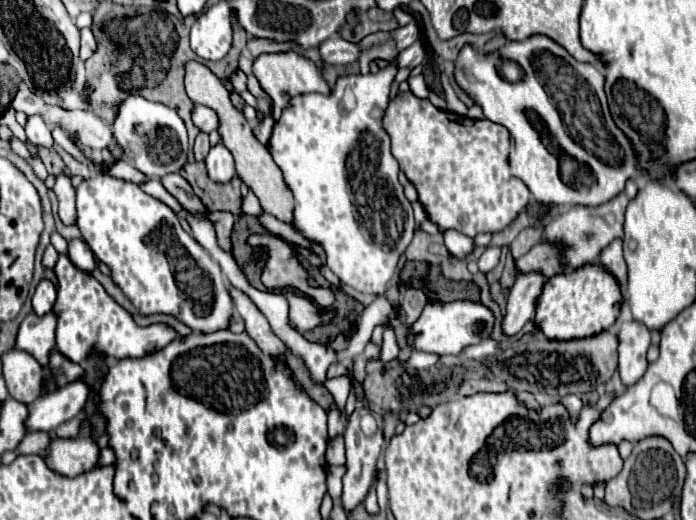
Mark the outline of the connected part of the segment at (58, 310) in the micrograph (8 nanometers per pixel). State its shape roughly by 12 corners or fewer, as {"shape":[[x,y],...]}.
{"shape":[[58,255],[56,347],[80,363],[160,351],[176,333],[138,327],[90,273]]}

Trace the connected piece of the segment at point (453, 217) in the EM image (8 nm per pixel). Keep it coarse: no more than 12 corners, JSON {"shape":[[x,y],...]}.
{"shape":[[412,91],[392,155],[440,229],[496,233],[528,205],[508,131]]}

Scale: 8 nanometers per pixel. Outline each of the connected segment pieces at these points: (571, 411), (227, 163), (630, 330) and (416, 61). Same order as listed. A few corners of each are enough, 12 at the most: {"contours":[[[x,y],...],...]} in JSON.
{"contours":[[[576,395],[554,401],[566,407],[570,421],[576,423],[582,401]],[[224,145],[206,157],[208,177],[228,183],[234,177],[232,153]],[[620,325],[618,373],[630,387],[646,373],[650,331]],[[422,41],[412,43],[400,51],[392,63],[398,67],[422,65]]]}

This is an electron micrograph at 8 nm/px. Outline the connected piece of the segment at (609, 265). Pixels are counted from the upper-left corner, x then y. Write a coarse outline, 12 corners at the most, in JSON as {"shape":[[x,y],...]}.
{"shape":[[614,239],[600,255],[600,265],[626,289],[622,241]]}

